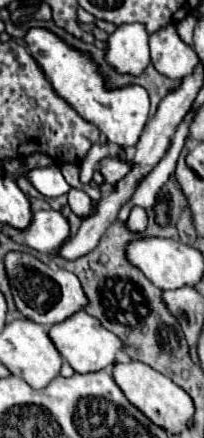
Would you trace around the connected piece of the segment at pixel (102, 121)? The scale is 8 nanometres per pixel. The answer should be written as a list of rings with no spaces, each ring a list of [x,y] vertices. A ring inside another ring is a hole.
[[[31,29],[25,35],[25,43],[33,59],[43,67],[47,79],[51,81],[53,89],[89,123],[97,125],[99,131],[107,137],[109,143],[117,143],[121,149],[135,147],[143,127],[149,119],[149,97],[147,91],[139,85],[107,91],[103,87],[103,79],[97,73],[93,61],[81,53],[67,47],[59,37],[45,29]]]

